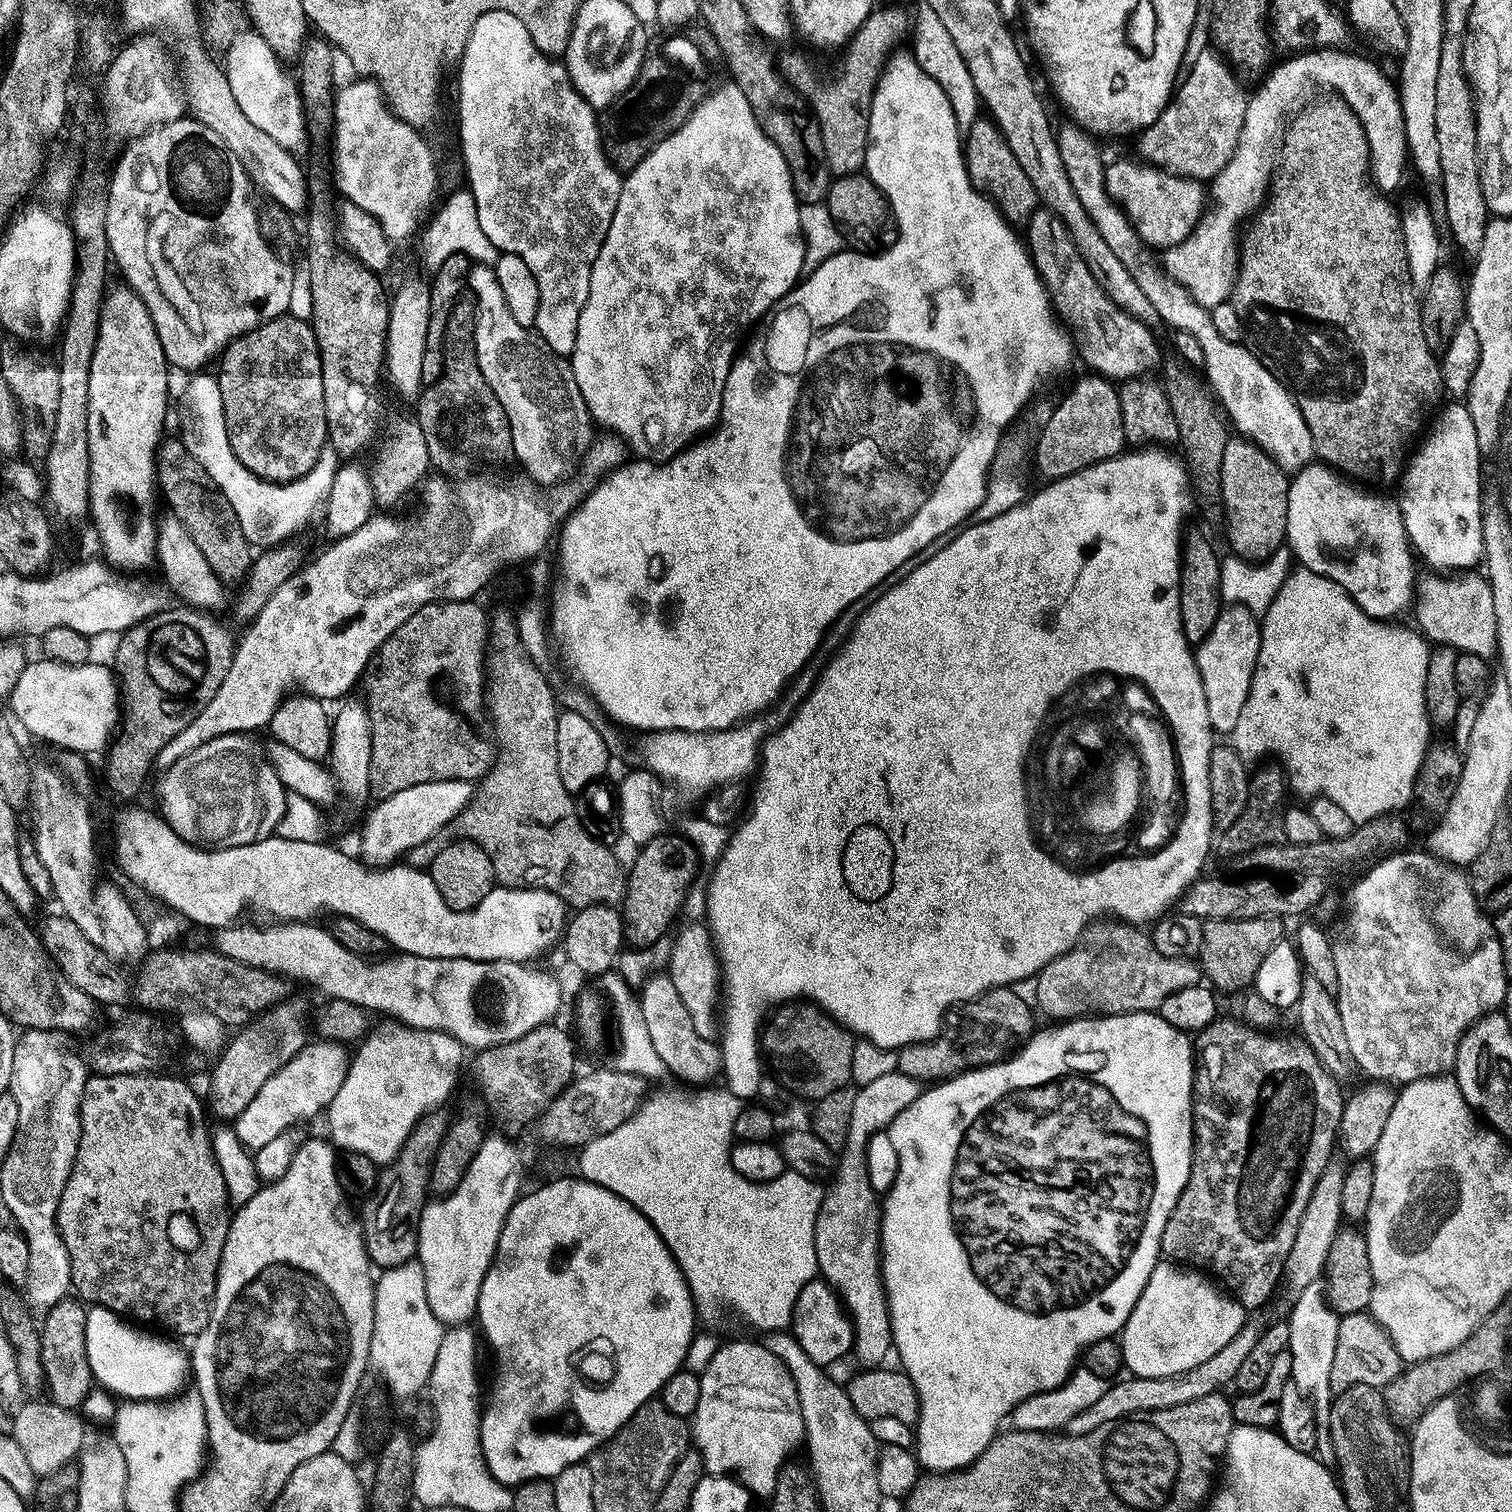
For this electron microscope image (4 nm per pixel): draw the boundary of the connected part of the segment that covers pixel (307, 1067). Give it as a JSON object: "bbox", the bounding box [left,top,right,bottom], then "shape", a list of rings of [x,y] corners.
{"bbox":[235,1038,364,1150],"shape":[[[312,1038],[292,1057],[285,1057],[285,1061],[281,1061],[281,1065],[270,1073],[270,1078],[266,1078],[266,1086],[254,1094],[254,1102],[250,1102],[250,1106],[246,1106],[246,1110],[236,1117],[235,1139],[248,1150],[258,1149],[266,1142],[272,1142],[277,1132],[292,1120],[291,1116],[298,1115],[303,1108],[312,1108],[315,1104],[327,1105],[338,1090],[342,1090],[354,1056],[359,1053],[364,1039]]]}

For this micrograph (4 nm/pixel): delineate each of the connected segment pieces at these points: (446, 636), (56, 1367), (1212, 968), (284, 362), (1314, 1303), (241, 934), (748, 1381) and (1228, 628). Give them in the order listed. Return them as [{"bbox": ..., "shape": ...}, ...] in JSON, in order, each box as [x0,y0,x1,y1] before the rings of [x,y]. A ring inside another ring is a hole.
[{"bbox":[355,603,486,802],"shape":[[[441,603],[439,606],[429,606],[421,609],[420,612],[413,614],[412,617],[408,618],[406,622],[403,622],[402,626],[398,626],[396,630],[391,631],[389,635],[385,639],[382,640],[381,643],[373,651],[371,651],[370,655],[365,660],[362,670],[360,674],[357,676],[357,680],[355,683],[355,687],[358,691],[358,697],[363,705],[363,711],[365,715],[365,720],[367,720],[369,725],[369,737],[371,737],[371,755],[370,755],[370,772],[369,772],[369,792],[367,799],[372,802],[379,802],[384,799],[388,799],[397,795],[397,793],[405,792],[407,789],[413,789],[414,786],[417,785],[425,785],[426,782],[447,782],[447,781],[463,781],[471,780],[474,773],[477,769],[480,768],[482,764],[482,751],[480,752],[480,744],[476,741],[476,727],[479,726],[480,720],[476,717],[476,711],[481,711],[482,708],[482,660],[480,662],[480,647],[482,649],[486,644],[486,624],[483,620],[480,621],[480,616],[475,612],[467,603]]]},{"bbox":[38,1298,94,1409],"shape":[[[65,1298],[49,1310],[38,1328],[40,1361],[44,1371],[42,1384],[45,1389],[48,1387],[47,1399],[60,1408],[79,1409],[94,1386],[86,1358],[84,1314],[85,1309],[75,1299]]]},{"bbox":[1198,917,1285,994],"shape":[[[1278,917],[1205,923],[1198,960],[1202,962],[1202,970],[1211,982],[1209,985],[1226,992],[1225,994],[1247,989],[1250,986],[1248,984],[1251,981],[1253,983],[1257,977],[1254,968],[1261,968],[1266,954],[1281,943],[1285,931],[1285,923]]]},{"bbox":[218,318,330,489],"shape":[[[293,318],[282,319],[282,326],[270,326],[270,338],[266,336],[266,342],[254,342],[254,346],[274,346],[274,360],[278,362],[278,370],[272,370],[272,376],[270,372],[264,372],[262,374],[262,368],[258,366],[264,366],[264,364],[256,364],[254,358],[250,358],[248,354],[242,354],[238,358],[230,358],[230,356],[219,357],[220,363],[220,378],[218,374],[218,408],[224,411],[224,432],[226,435],[226,442],[233,448],[233,452],[237,459],[249,468],[254,475],[263,477],[265,480],[275,486],[278,489],[288,489],[289,486],[298,485],[301,480],[309,476],[312,471],[312,463],[304,462],[300,464],[300,459],[304,456],[304,451],[311,446],[315,440],[320,440],[324,436],[324,431],[330,428],[328,419],[326,418],[326,390],[324,389],[324,367],[322,366],[322,358],[320,357],[320,351],[318,350],[318,342],[316,341],[316,329],[311,323],[308,324],[304,320],[292,320]]]},{"bbox":[1286,1280,1337,1465],"shape":[[[1315,1280],[1302,1288],[1302,1295],[1286,1321],[1286,1346],[1290,1350],[1288,1363],[1288,1379],[1290,1386],[1298,1389],[1308,1397],[1316,1419],[1316,1450],[1315,1455],[1324,1464],[1331,1465],[1334,1461],[1334,1448],[1330,1442],[1330,1410],[1334,1399],[1334,1390],[1324,1379],[1326,1366],[1330,1358],[1332,1345],[1332,1326],[1337,1323],[1336,1317],[1326,1307],[1324,1293],[1326,1286],[1323,1281]]]},{"bbox":[215,921,435,1029],"shape":[[[307,921],[272,922],[270,926],[258,928],[250,924],[231,925],[216,933],[215,949],[226,957],[234,958],[244,965],[263,968],[265,971],[292,980],[308,980],[316,986],[323,997],[347,1000],[369,1012],[386,1012],[387,1017],[395,1019],[414,1029],[435,1029],[434,1022],[434,964],[435,957],[421,953],[398,952],[396,956],[367,962],[359,951],[346,947],[336,938],[327,936],[318,926]]]},{"bbox":[690,1344,805,1498],"shape":[[[740,1344],[737,1348],[732,1348],[729,1352],[721,1351],[719,1355],[712,1361],[702,1373],[701,1394],[698,1397],[696,1412],[690,1417],[690,1440],[694,1445],[695,1451],[699,1452],[700,1460],[704,1464],[705,1473],[708,1474],[734,1474],[735,1479],[739,1480],[753,1497],[764,1498],[771,1497],[776,1479],[780,1476],[780,1470],[784,1467],[788,1456],[796,1447],[805,1443],[804,1439],[804,1423],[802,1422],[802,1414],[798,1406],[798,1398],[796,1397],[796,1381],[795,1375],[792,1376],[785,1362],[774,1352],[767,1352],[760,1344]]]},{"bbox":[1195,596,1260,725],"shape":[[[1228,596],[1221,599],[1214,610],[1214,618],[1210,618],[1210,626],[1198,634],[1195,641],[1196,655],[1200,657],[1200,674],[1204,684],[1204,693],[1208,696],[1209,710],[1217,725],[1231,723],[1234,714],[1238,714],[1238,706],[1246,698],[1252,685],[1252,679],[1260,657],[1260,618],[1257,607],[1241,597]]]}]

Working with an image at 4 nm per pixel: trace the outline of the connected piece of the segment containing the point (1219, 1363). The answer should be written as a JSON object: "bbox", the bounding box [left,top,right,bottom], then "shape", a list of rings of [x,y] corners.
{"bbox":[1065,1323,1260,1436],"shape":[[[1245,1323],[1214,1355],[1184,1372],[1168,1376],[1128,1376],[1125,1377],[1128,1378],[1126,1380],[1122,1378],[1111,1383],[1094,1405],[1088,1406],[1086,1410],[1079,1411],[1070,1418],[1065,1431],[1071,1436],[1081,1436],[1097,1429],[1100,1425],[1105,1425],[1106,1422],[1120,1420],[1124,1416],[1185,1405],[1194,1398],[1202,1398],[1206,1394],[1223,1389],[1222,1386],[1228,1382],[1230,1384],[1235,1379],[1241,1360],[1247,1356],[1248,1351],[1251,1351],[1259,1333],[1260,1331],[1254,1328],[1252,1323]]]}

